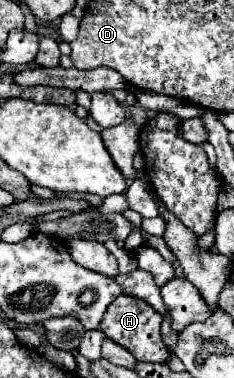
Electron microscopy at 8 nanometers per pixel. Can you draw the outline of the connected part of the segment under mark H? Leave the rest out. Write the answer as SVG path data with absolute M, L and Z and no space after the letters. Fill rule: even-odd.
M120 294L108 306L106 316L100 322L100 330L106 334L106 338L120 342L124 348L128 348L138 362L166 362L170 350L160 338L160 324L162 324L162 316L154 308L148 308L148 304L144 304L142 300Z

